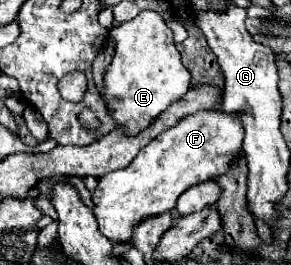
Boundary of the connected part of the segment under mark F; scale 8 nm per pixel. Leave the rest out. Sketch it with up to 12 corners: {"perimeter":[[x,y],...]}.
{"perimeter":[[205,109],[99,179],[101,233],[137,221],[243,155],[241,113]]}

